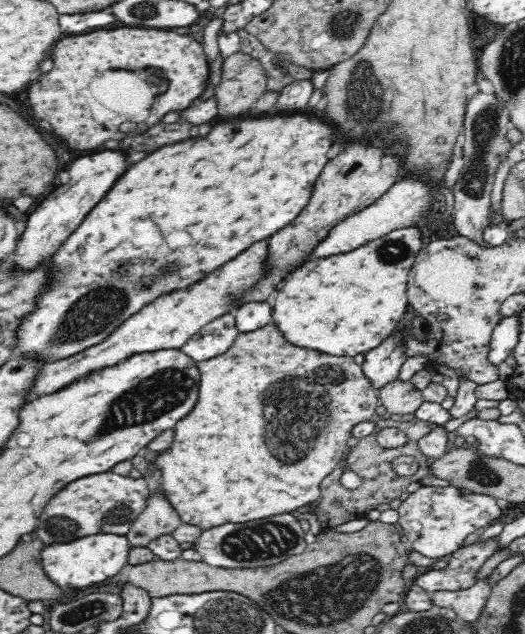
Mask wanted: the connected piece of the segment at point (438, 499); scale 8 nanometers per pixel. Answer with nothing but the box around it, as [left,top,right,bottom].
[397,485,503,558]

